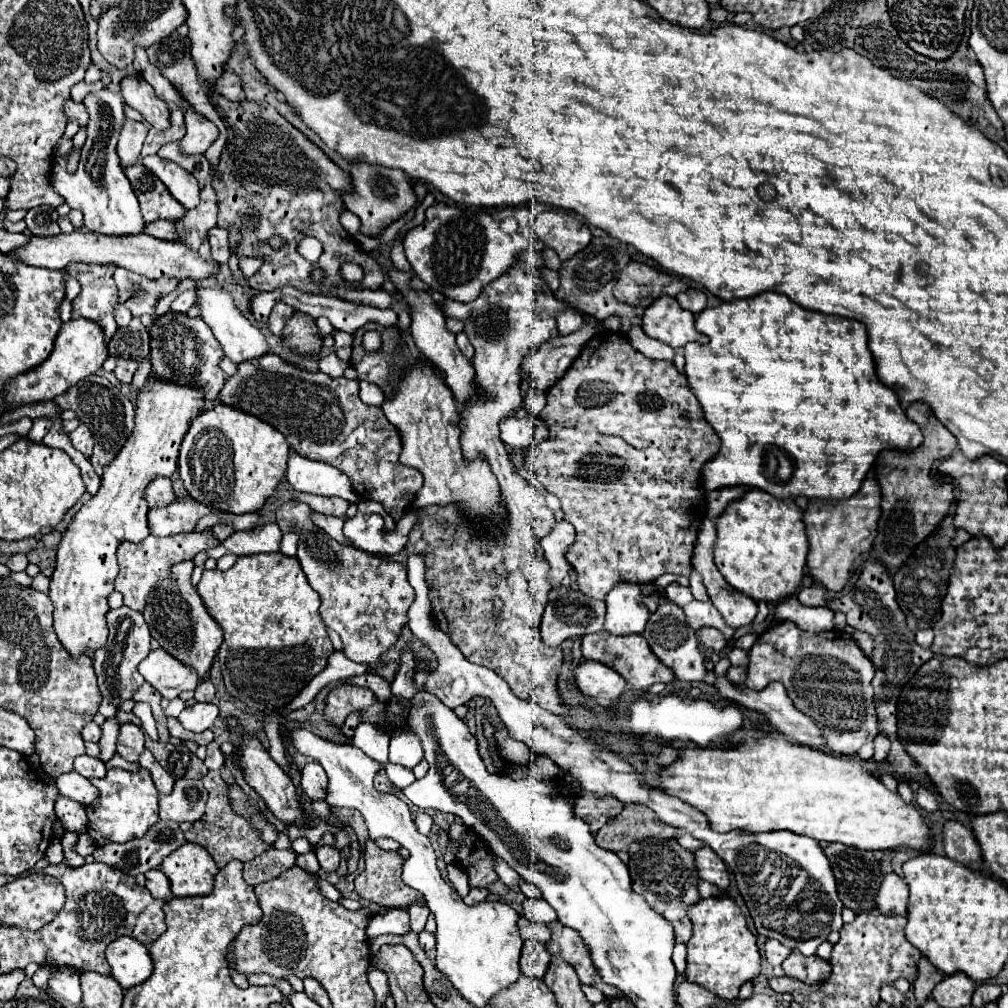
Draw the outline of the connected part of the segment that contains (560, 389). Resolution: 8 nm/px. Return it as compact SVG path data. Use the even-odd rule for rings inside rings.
M603 331L599 335L595 335L581 351L581 355L573 361L573 365L569 367L569 371L547 391L547 405L539 415L549 429L549 439L547 443L541 443L537 447L537 453L541 453L541 457L537 457L533 463L527 463L527 469L537 477L537 481L553 495L557 495L557 491L561 491L559 501L561 501L561 511L565 513L565 519L575 527L577 537L575 543L567 549L565 559L569 561L569 565L577 571L577 585L579 589L595 599L605 599L605 595L621 581L627 583L637 583L637 585L645 585L645 583L655 583L657 577L661 577L663 573L675 573L675 575L687 575L691 573L691 555L693 555L693 545L697 541L697 531L701 521L705 519L705 493L699 485L699 475L701 475L701 467L715 457L715 453L721 447L721 439L717 437L717 433L711 429L711 425L705 421L703 411L699 407L699 401L693 397L689 385L687 385L687 377L683 373L679 373L675 369L675 365L671 361L657 361L657 359L649 359L645 355L641 355L639 351L635 351L627 337L619 331ZM605 451L609 451L609 455L621 455L621 471L625 471L625 475L621 475L621 479L609 479L609 483L605 483L605 479L601 479L601 483L565 483L565 487L557 487L557 479L577 479L577 475L585 473L585 467L593 467L593 463L589 463L589 455L605 455Z

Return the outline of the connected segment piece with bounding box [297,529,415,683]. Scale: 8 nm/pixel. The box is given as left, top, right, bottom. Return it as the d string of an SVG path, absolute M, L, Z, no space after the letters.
M321 529L299 533L297 559L309 585L321 597L319 613L323 623L337 631L343 641L345 657L355 663L365 663L371 671L391 683L400 664L383 664L381 656L395 645L401 627L407 623L407 609L415 599L405 567L389 559L373 557L361 549L339 545Z

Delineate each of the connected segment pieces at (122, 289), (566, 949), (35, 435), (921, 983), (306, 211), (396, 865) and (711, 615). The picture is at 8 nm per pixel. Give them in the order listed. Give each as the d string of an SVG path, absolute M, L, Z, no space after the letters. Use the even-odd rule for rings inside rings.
M115 269L115 283L119 287L119 303L125 305L133 317L141 317L143 313L153 313L157 301L175 291L179 281L177 279L145 279L143 275L131 271Z
M553 921L547 927L551 931L551 939L549 939L549 943L545 947L547 947L547 951L551 955L559 955L569 965L573 965L573 969L577 971L581 983L593 985L605 997L617 997L619 995L619 989L617 987L611 987L611 985L603 983L601 977L597 975L597 971L595 971L595 967L591 963L589 951L581 943L581 937L579 937L577 931L569 929L569 927L563 927L559 921Z
M35 419L35 421L33 421L33 427L31 427L31 431L29 431L27 437L29 437L33 443L41 443L43 437L47 435L47 431L51 429L51 425L53 425L53 419Z
M921 957L919 965L917 965L917 981L913 981L913 991L915 991L915 997L917 997L917 1003L923 1005L923 999L929 997L929 993L933 991L933 987L937 983L941 983L943 975L925 959Z
M217 93L211 99L215 101L215 109L227 115L227 123L233 129L233 143L221 153L221 177L213 175L213 189L219 203L217 225L223 229L229 229L231 223L239 225L243 239L237 247L237 257L257 253L265 257L263 267L249 279L249 285L257 291L273 291L285 285L293 285L301 291L319 291L323 295L329 293L333 285L379 289L385 281L383 271L355 245L351 235L339 223L339 215L345 211L339 191L349 191L349 173L341 171L315 143L311 143L273 107L255 101L233 103ZM253 205L257 207L259 223L257 231L247 231L241 225L241 219ZM273 235L281 235L287 241L281 251L275 251L271 245L267 245ZM307 235L317 237L323 243L323 255L317 263L309 263L297 253L299 241ZM347 261L363 267L365 275L361 281L349 283L341 277L339 269ZM315 269L325 273L323 283L313 281L311 275Z
M367 841L365 861L367 869L355 879L355 891L359 893L359 897L383 907L397 909L407 909L421 897L419 891L403 883L403 861L397 851L371 851L371 841Z
M693 599L691 603L683 605L681 609L683 609L683 613L685 613L687 621L689 621L689 627L693 631L699 631L701 627L715 627L715 629L723 631L723 635L727 639L731 639L733 633L735 633L735 629L731 629L731 627L727 627L723 623L723 619L721 619L719 611L713 607L713 603L701 603L701 601Z

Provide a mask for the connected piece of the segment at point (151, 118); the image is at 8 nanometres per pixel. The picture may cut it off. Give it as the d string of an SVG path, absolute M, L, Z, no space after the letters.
M129 75L121 81L121 95L125 103L139 111L151 127L163 131L171 125L167 103L161 101L155 95L153 87L149 87L149 83L145 83L145 79L141 79L139 75Z

